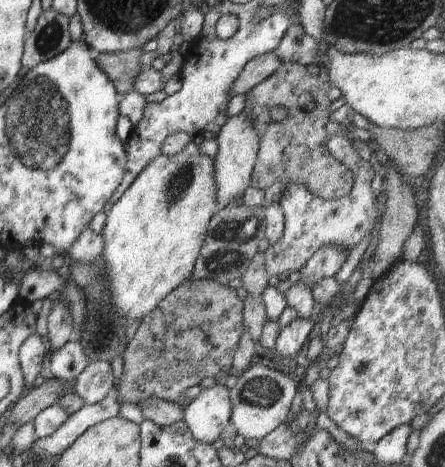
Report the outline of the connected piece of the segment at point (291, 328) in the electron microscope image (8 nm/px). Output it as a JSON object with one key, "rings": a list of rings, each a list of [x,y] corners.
{"rings":[[[298,317],[281,328],[274,348],[276,354],[284,358],[297,356],[303,344],[308,340],[312,327],[312,319]]]}

